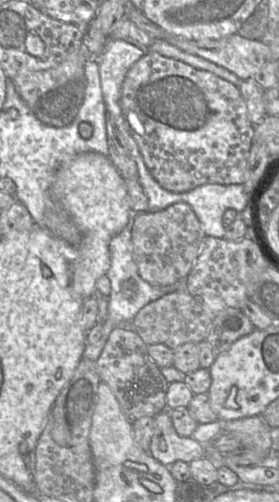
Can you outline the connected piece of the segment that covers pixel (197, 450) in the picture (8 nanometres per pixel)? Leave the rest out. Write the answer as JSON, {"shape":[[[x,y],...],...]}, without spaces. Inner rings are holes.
{"shape":[[[164,410],[154,417],[154,432],[151,437],[149,453],[166,467],[176,461],[190,463],[205,456],[205,445],[192,436],[181,437],[177,434],[170,415]]]}

